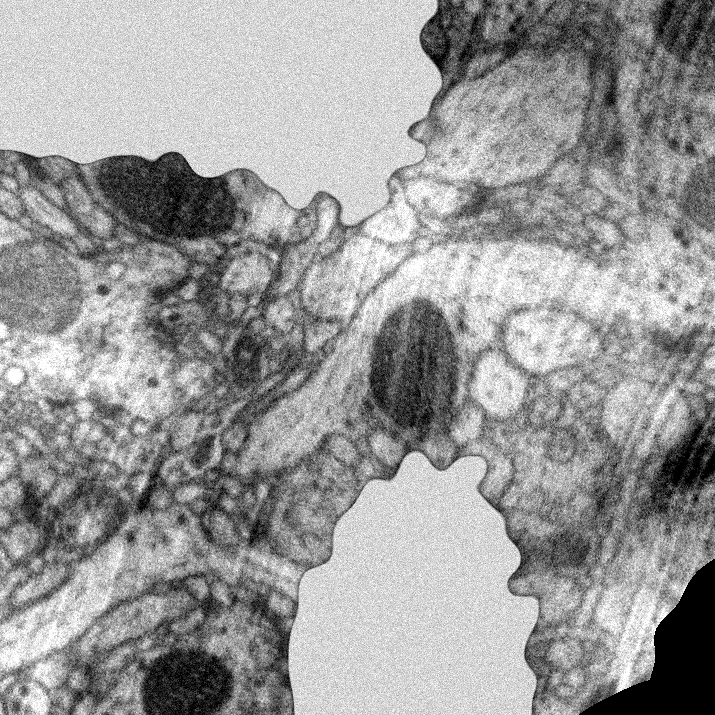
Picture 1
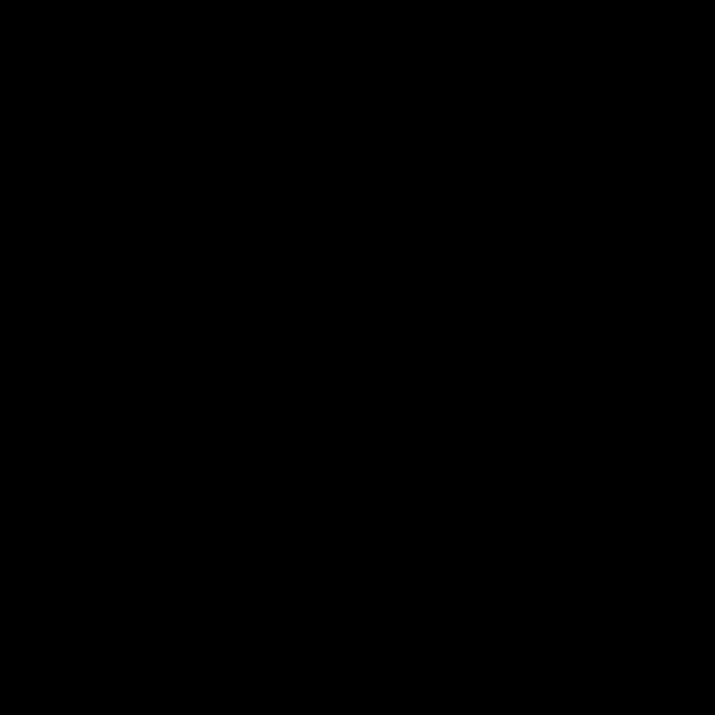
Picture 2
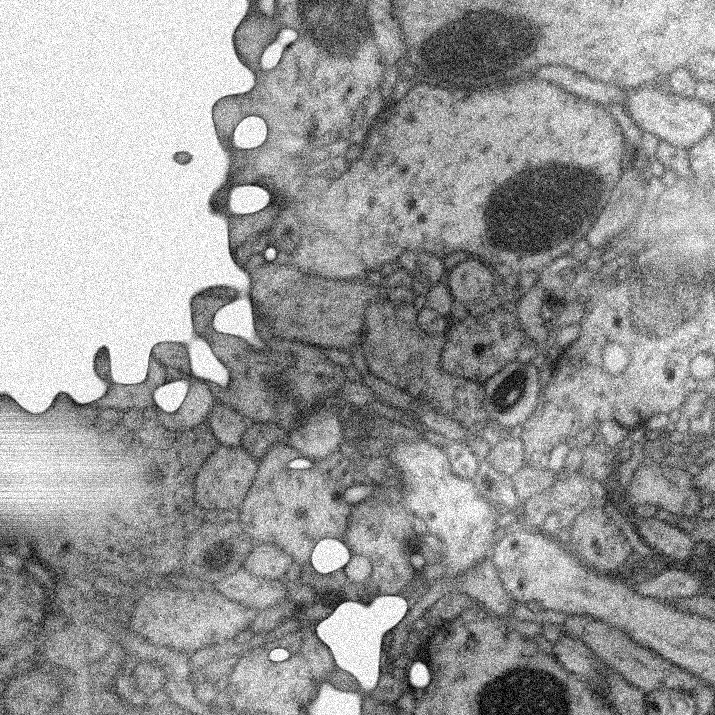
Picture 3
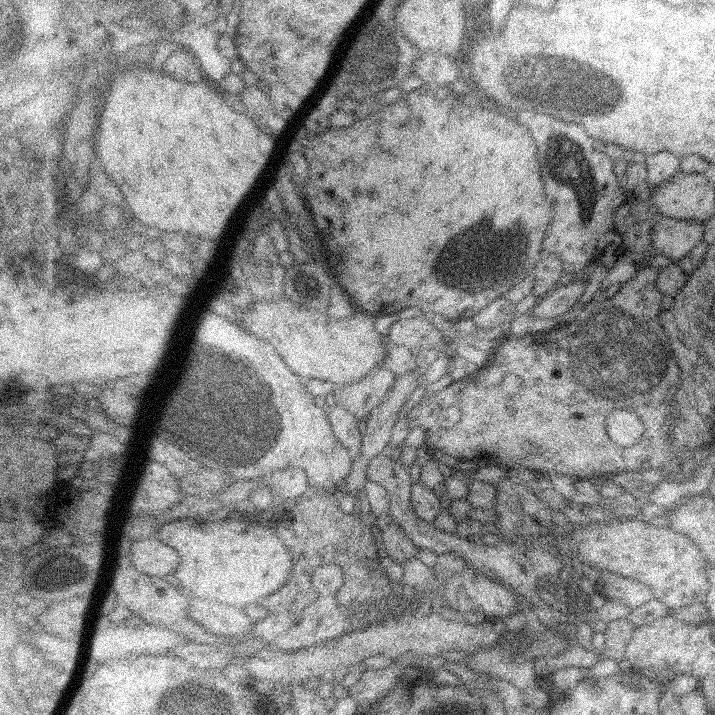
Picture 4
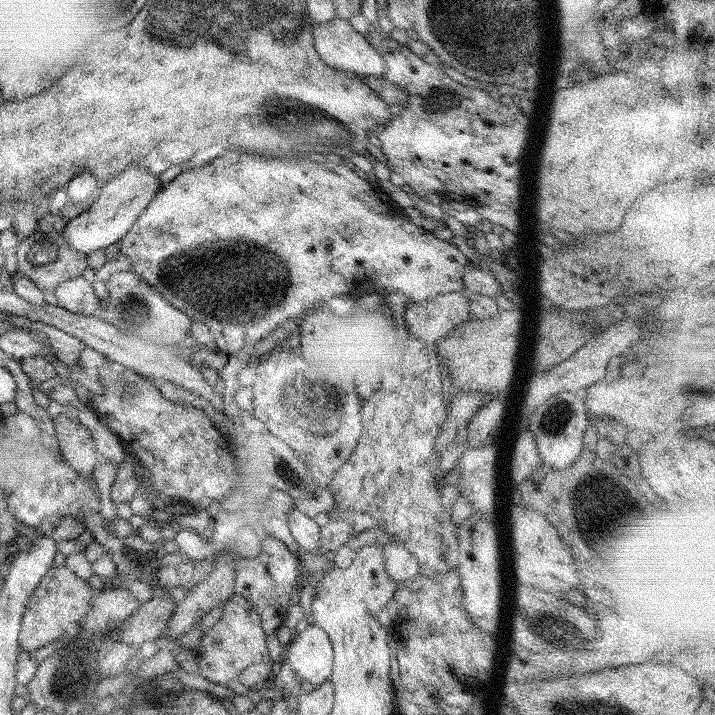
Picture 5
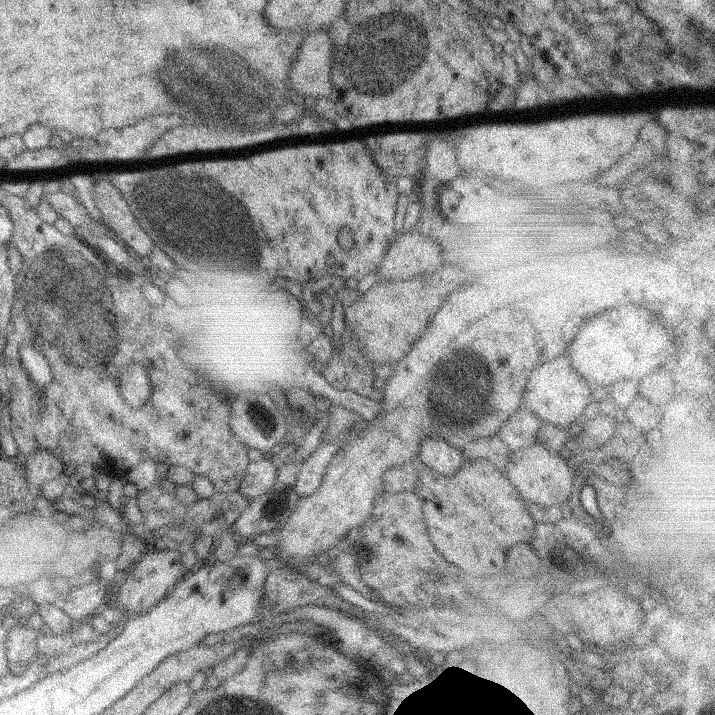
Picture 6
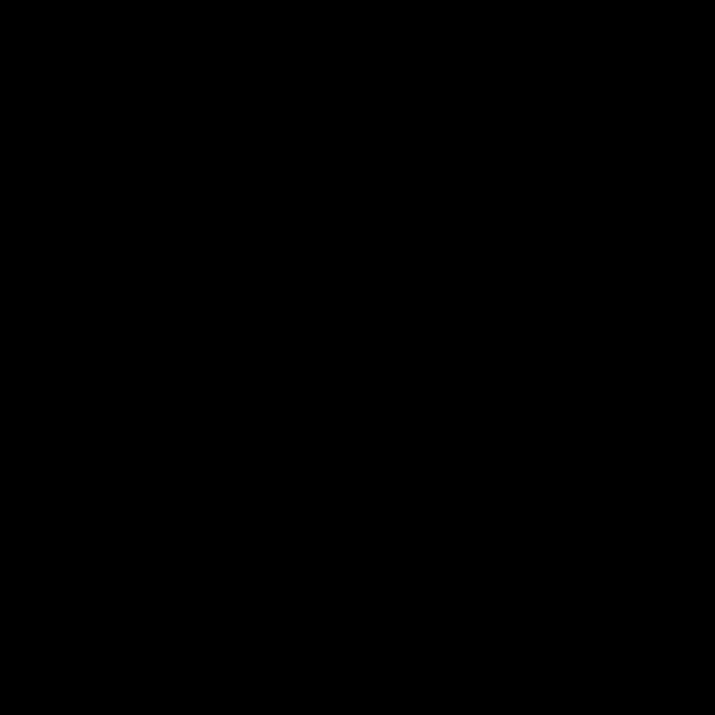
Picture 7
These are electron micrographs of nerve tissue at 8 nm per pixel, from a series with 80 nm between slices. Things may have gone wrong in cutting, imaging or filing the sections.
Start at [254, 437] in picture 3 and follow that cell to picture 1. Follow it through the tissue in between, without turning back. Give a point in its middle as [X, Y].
[437, 454]

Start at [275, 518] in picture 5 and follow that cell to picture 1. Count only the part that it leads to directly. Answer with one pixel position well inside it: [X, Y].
[56, 301]

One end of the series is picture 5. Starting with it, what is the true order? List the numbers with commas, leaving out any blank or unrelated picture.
5, 3, 6, 1, 4

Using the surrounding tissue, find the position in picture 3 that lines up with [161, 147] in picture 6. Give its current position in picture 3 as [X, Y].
[561, 100]

